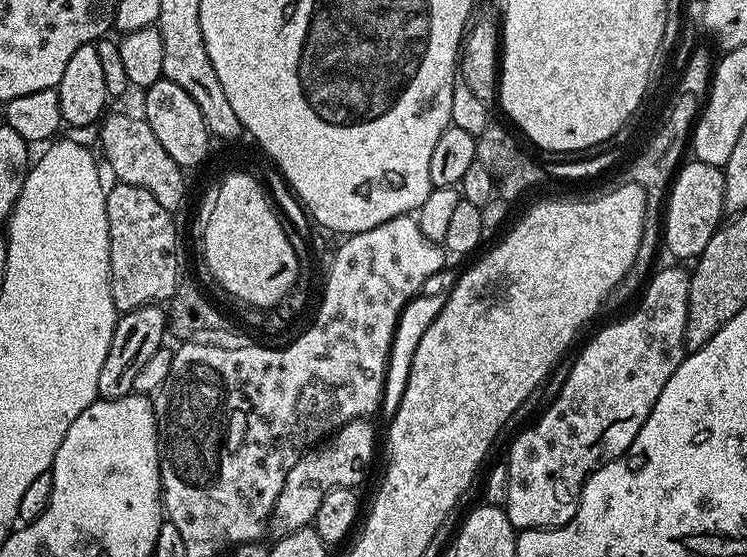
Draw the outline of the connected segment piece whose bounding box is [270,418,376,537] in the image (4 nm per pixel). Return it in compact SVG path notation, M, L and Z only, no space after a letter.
M365 418L343 424L323 442L309 448L290 474L286 474L282 494L278 494L278 502L274 502L270 521L271 531L276 531L277 537L289 536L299 528L309 527L316 519L318 506L322 506L322 498L326 498L330 490L360 486L376 452L376 432L372 429L372 422Z

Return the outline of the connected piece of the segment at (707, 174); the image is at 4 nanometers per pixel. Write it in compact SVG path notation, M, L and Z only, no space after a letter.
M695 158L681 163L667 190L666 207L662 212L662 244L668 247L673 261L695 261L706 250L710 238L725 219L726 182L723 168L715 168Z

